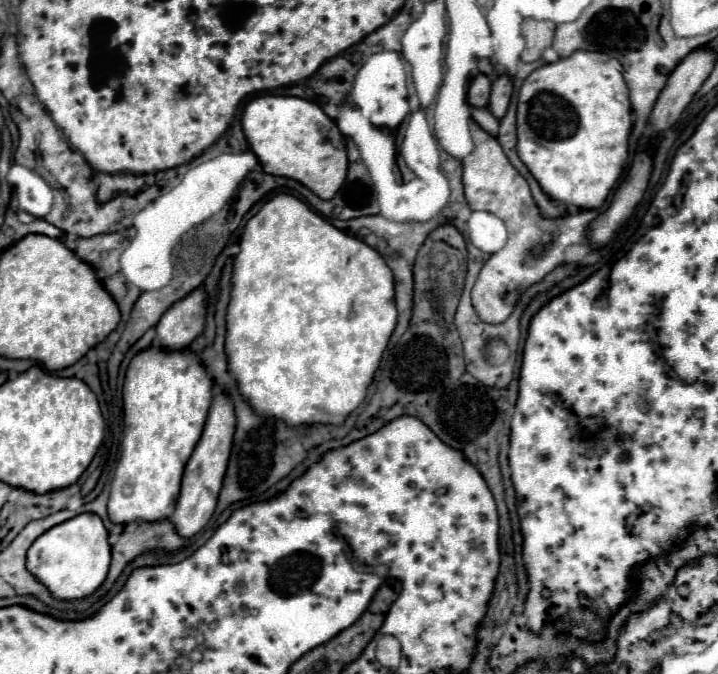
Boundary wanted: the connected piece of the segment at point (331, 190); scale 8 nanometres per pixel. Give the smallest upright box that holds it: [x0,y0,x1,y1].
[243,95,347,199]

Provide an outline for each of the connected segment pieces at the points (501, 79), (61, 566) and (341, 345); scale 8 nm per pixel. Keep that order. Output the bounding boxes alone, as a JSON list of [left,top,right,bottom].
[[489,75,513,117],[27,513,111,599],[225,193,397,425]]

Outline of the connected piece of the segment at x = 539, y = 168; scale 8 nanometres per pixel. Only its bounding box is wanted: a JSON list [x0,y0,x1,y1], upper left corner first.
[517,53,631,209]

